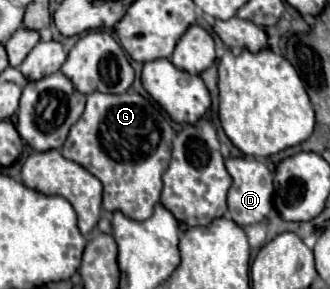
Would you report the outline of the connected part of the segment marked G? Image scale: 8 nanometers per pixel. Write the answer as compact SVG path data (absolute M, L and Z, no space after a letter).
M96 91L86 97L86 109L78 123L72 125L60 151L66 159L76 161L102 181L104 209L122 211L130 219L144 221L160 201L162 175L170 163L172 139L174 129L152 99L144 99L138 93L104 95Z

